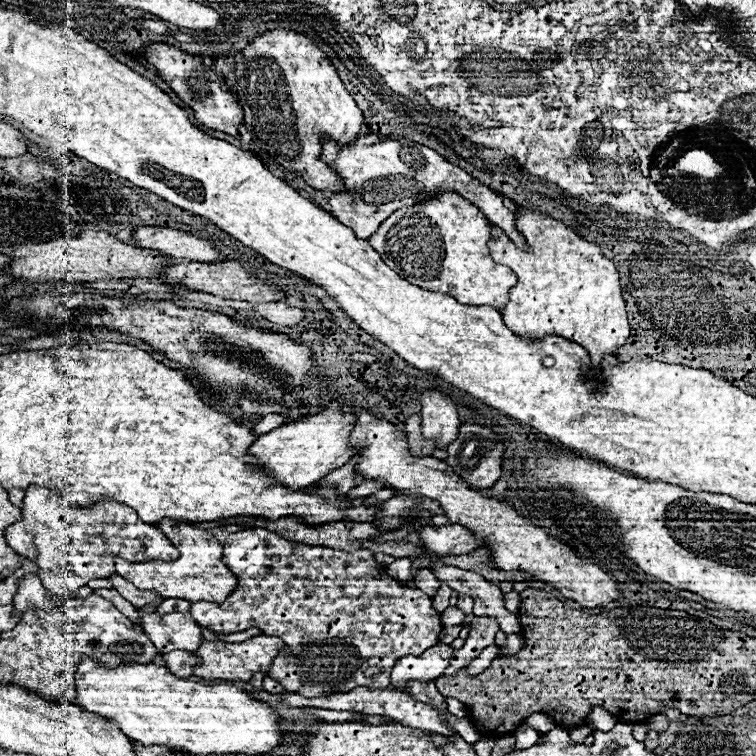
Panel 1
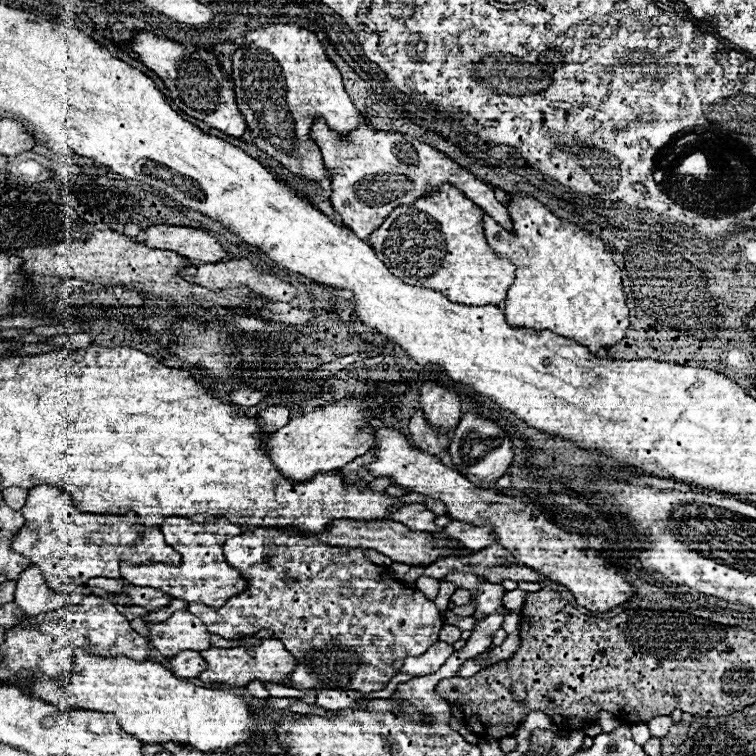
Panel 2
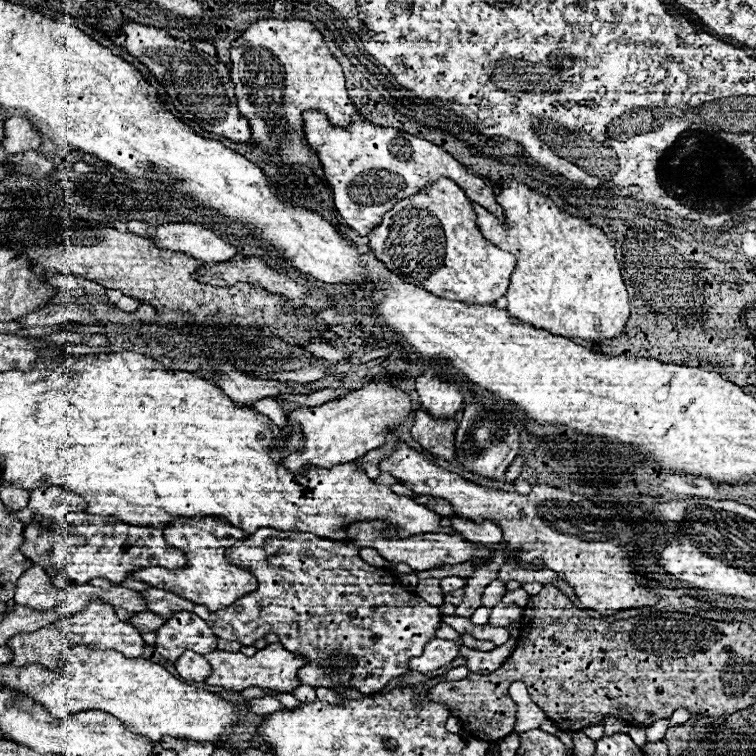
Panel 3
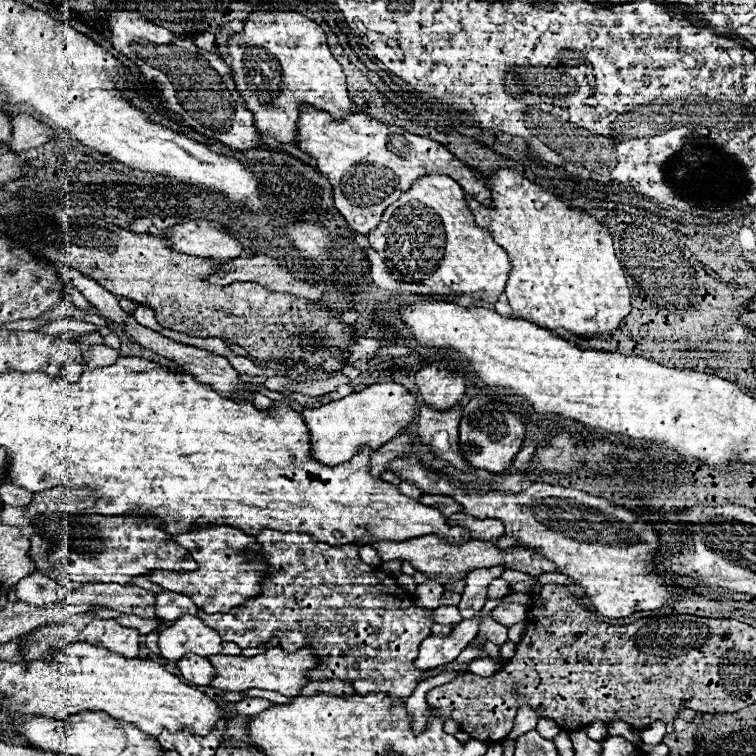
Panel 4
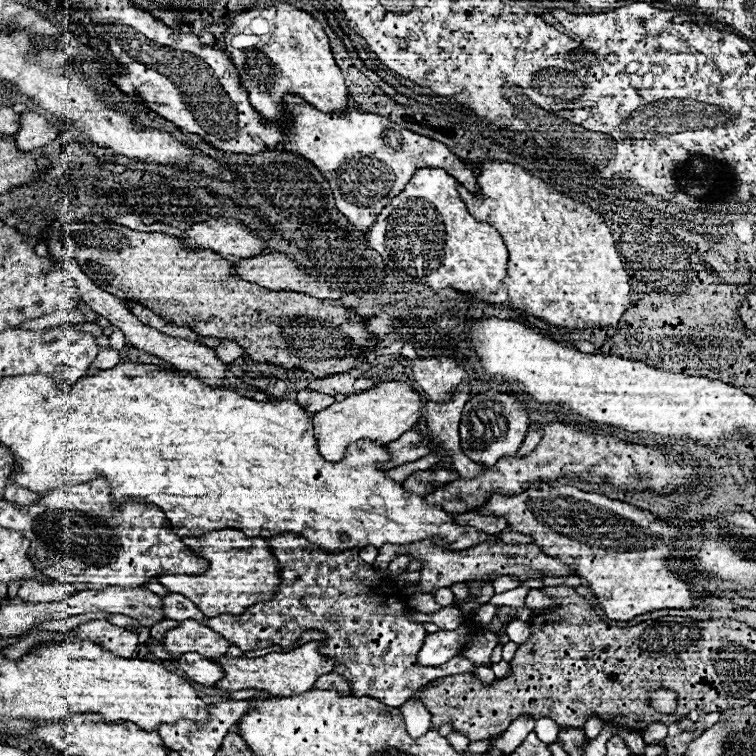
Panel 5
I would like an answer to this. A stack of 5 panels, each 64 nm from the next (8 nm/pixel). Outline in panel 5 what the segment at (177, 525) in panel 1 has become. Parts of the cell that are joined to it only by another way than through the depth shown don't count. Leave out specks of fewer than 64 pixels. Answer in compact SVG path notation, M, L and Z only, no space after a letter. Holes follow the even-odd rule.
M224 528L208 532L204 536L184 536L182 542L200 558L210 562L208 570L198 576L162 574L156 580L170 592L184 592L184 596L188 596L204 616L240 614L244 612L244 608L272 598L274 590L278 588L280 576L276 576L276 560L272 560L272 552L264 538L248 538L240 530Z

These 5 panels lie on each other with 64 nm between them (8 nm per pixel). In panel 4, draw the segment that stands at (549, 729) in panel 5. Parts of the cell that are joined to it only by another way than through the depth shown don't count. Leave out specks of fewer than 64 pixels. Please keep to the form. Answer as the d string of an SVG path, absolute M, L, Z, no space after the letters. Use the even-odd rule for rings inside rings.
M540 718L538 720L538 726L536 726L536 730L544 736L544 738L548 738L548 740L552 740L558 732L560 732L560 726L554 722L554 720L550 720L550 718Z

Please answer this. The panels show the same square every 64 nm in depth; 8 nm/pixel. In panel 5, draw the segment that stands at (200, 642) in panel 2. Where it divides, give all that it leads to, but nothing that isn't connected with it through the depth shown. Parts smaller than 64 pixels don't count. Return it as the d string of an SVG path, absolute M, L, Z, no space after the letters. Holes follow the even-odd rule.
M182 620L176 628L164 634L162 644L170 656L198 652L208 658L224 656L230 646L230 642L224 640L218 632L212 632L208 626L202 626L196 620Z

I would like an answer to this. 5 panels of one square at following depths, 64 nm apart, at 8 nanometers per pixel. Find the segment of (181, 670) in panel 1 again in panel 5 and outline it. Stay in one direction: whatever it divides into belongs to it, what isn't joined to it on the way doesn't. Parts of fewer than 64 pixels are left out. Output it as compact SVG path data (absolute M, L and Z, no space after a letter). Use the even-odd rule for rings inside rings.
M188 652L188 656L180 656L178 664L190 680L202 686L214 686L216 680L222 678L222 668L214 660L196 656L196 652Z

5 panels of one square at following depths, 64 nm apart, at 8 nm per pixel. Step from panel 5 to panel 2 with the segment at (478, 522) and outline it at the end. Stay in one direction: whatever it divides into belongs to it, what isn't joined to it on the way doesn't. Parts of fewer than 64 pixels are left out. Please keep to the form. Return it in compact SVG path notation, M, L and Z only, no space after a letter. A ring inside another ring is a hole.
M452 520L448 526L444 526L442 532L432 532L432 540L456 540L462 548L478 552L480 548L486 548L494 544L494 534L486 528L476 528L458 520Z

